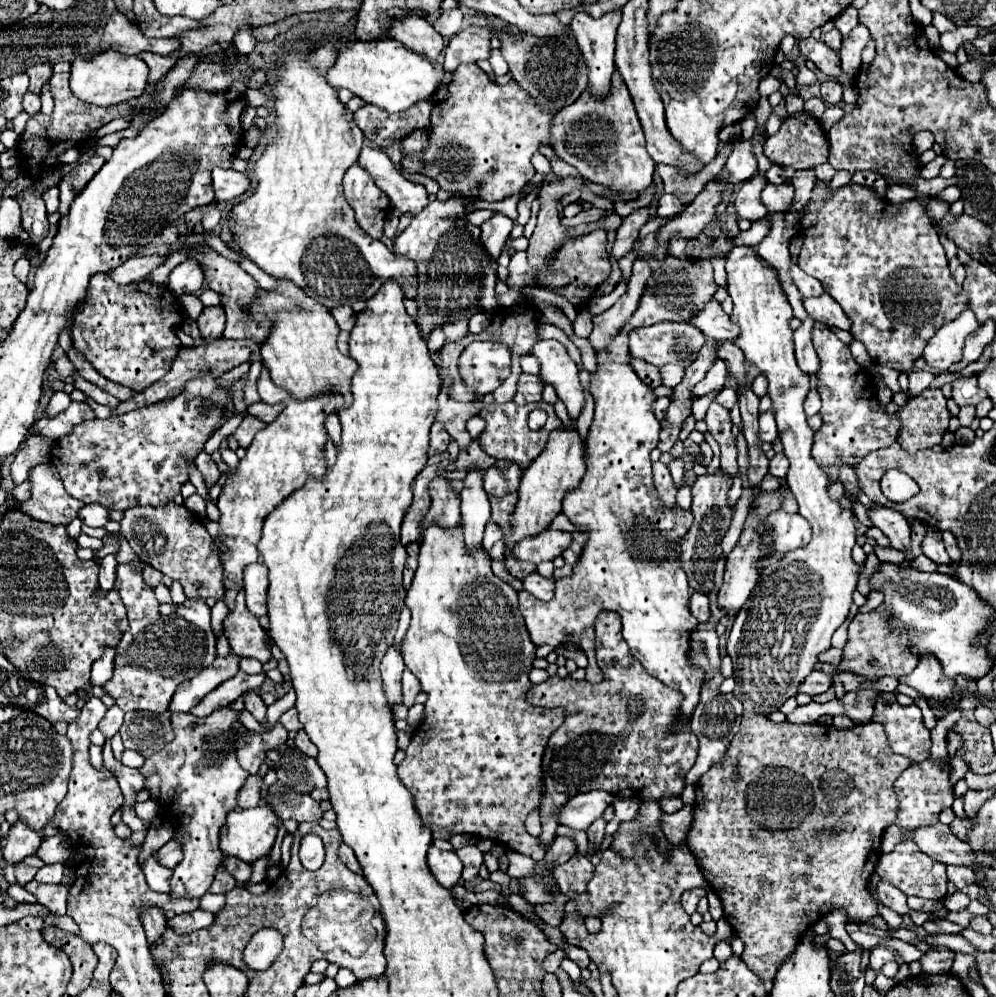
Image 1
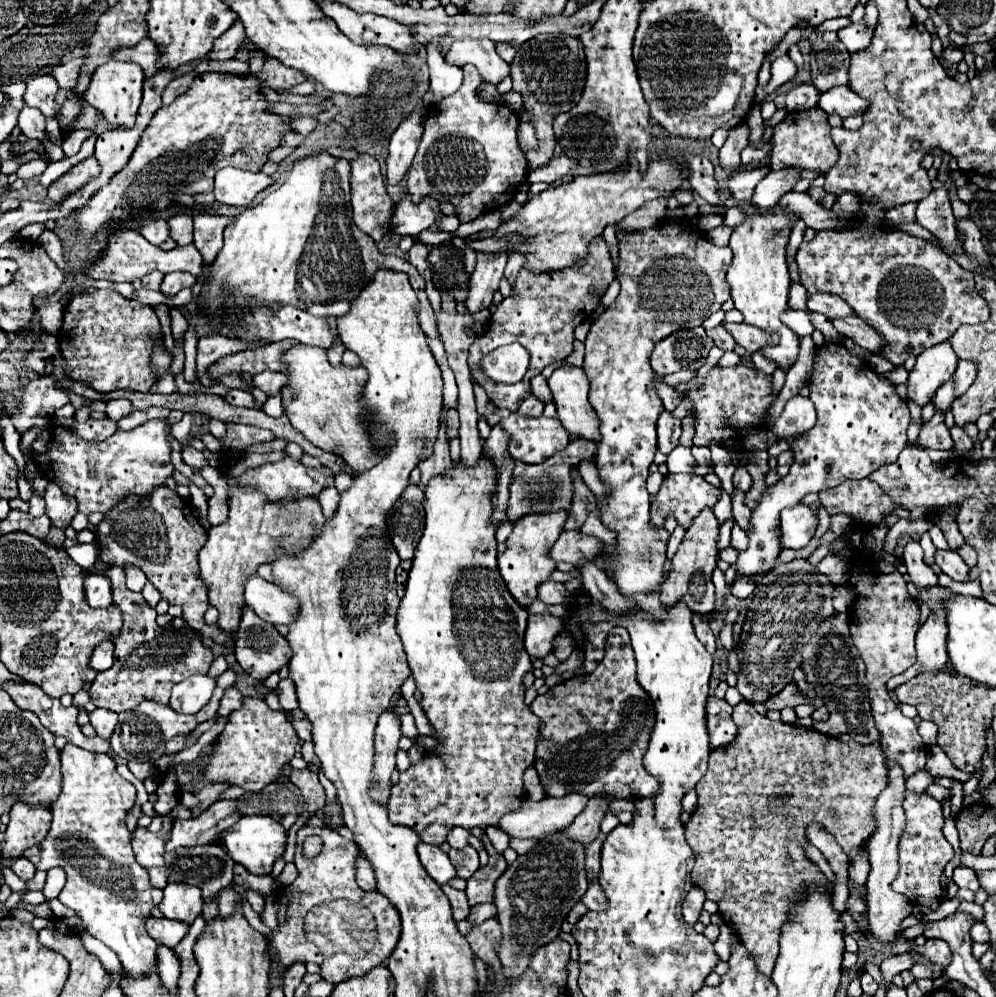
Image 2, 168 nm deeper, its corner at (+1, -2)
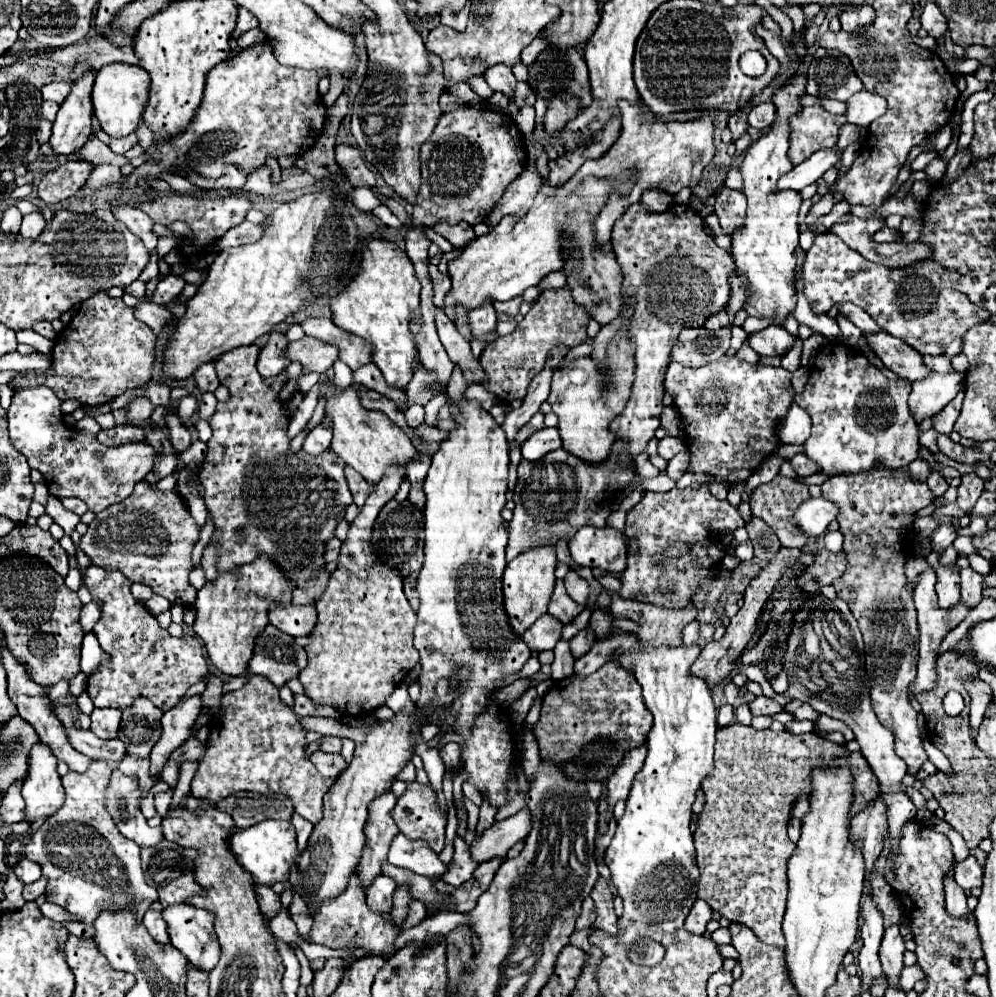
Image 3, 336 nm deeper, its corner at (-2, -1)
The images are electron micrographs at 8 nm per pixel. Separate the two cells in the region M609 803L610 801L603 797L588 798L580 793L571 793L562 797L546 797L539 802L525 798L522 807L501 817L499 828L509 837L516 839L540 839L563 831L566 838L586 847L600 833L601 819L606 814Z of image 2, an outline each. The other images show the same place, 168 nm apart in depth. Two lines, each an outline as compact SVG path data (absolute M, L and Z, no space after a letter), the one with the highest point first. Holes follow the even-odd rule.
M571 793L562 797L546 797L539 802L525 798L522 807L501 817L499 828L512 838L540 839L543 836L561 832L573 824L575 817L583 812L589 801L590 798L580 795L580 793Z
M603 797L590 798L587 807L575 817L573 824L563 830L563 835L584 847L591 844L600 833L601 819L606 814L609 803Z

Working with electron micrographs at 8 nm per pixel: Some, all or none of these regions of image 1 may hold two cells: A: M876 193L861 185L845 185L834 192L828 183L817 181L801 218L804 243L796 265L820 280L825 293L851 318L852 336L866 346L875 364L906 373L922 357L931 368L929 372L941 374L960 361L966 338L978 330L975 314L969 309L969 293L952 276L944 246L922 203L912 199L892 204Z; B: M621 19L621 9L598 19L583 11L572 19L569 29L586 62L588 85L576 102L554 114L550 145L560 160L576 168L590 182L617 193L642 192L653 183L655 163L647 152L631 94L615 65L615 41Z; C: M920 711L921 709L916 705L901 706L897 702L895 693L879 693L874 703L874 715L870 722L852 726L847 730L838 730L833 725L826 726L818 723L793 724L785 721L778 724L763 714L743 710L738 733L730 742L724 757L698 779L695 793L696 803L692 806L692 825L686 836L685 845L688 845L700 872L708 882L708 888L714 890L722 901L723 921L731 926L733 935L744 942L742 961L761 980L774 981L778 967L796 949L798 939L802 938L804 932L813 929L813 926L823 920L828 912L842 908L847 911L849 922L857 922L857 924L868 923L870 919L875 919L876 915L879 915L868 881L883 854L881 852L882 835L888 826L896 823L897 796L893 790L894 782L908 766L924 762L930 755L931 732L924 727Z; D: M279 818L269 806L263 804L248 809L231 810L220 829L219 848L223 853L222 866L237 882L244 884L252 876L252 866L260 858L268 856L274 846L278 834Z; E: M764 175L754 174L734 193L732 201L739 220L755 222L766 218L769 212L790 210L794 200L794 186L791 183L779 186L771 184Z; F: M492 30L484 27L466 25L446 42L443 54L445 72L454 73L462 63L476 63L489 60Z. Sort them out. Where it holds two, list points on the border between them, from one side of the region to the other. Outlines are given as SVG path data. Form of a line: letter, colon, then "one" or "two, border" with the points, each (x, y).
A: two, border (968, 309), (944, 324), (927, 341), (921, 352), (922, 356)
B: two, border (615, 68), (611, 74), (608, 90), (602, 97), (595, 97), (588, 88)
C: two, border (871, 721), (876, 721), (883, 727), (887, 746), (893, 752), (904, 755), (914, 763)
D: two, border (224, 858), (226, 856), (235, 856), (249, 865)
E: two, border (768, 182), (761, 190), (760, 198), (763, 205), (769, 211)
F: one

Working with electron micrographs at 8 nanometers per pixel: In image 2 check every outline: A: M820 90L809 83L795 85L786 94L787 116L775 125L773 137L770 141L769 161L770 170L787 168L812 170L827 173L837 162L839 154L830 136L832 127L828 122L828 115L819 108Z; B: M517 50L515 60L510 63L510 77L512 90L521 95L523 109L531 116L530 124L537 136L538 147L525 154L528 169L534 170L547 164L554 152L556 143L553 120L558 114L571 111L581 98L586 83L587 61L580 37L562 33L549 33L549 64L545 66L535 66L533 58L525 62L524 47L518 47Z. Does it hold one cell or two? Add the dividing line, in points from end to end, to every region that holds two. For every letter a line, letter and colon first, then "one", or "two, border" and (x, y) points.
A: two, border (818, 105), (808, 109), (788, 112)
B: one

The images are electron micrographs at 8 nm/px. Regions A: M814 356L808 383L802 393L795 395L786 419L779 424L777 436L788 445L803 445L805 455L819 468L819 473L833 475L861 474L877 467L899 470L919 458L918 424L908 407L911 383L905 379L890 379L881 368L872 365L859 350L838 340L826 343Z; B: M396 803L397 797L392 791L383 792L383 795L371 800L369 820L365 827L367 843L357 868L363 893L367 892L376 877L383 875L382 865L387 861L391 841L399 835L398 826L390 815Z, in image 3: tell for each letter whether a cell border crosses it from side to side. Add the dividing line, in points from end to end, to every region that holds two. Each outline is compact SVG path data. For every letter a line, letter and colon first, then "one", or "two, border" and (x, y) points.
A: two, border (794, 404), (796, 403), (805, 412), (811, 423), (809, 437), (803, 443), (803, 446)
B: one

